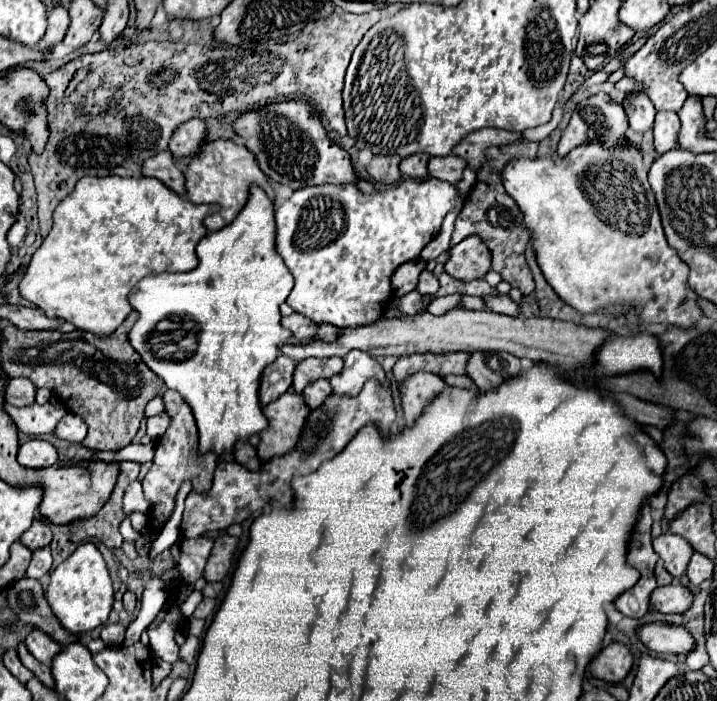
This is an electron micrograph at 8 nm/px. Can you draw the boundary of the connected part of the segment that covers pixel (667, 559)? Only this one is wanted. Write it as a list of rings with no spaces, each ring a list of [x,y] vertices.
[[[662,534],[660,538],[656,538],[654,550],[662,558],[666,570],[676,578],[684,576],[686,566],[694,554],[694,548],[688,544],[688,540],[676,534]]]

